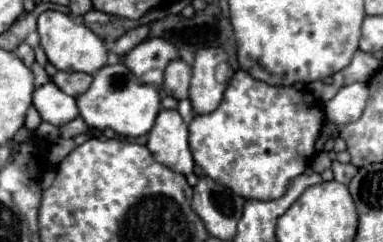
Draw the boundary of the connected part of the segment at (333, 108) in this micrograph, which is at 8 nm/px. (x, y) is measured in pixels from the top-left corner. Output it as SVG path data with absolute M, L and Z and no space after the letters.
M353 83L347 87L341 87L339 93L325 103L325 117L331 123L345 125L363 113L363 107L367 103L367 85L365 83Z

